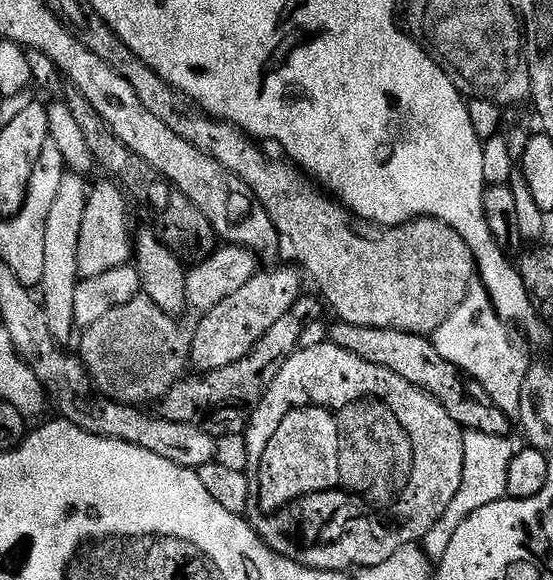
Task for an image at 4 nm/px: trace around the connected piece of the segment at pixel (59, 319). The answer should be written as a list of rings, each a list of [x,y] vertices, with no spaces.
[[[66,171],[58,188],[54,206],[50,209],[46,221],[46,246],[43,262],[38,266],[40,272],[39,298],[42,300],[46,325],[50,325],[50,333],[60,346],[66,347],[76,333],[76,314],[74,313],[74,297],[79,283],[78,240],[82,231],[82,218],[88,204],[87,180],[75,172]]]

